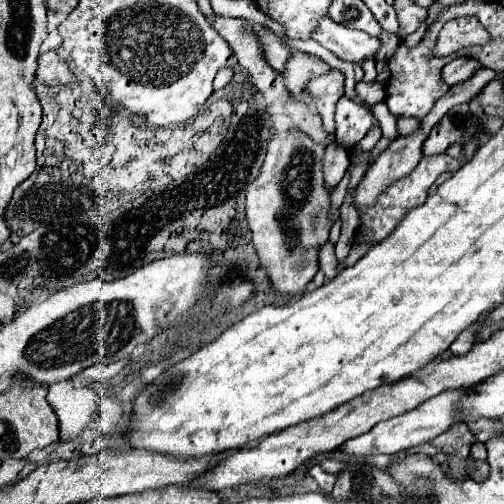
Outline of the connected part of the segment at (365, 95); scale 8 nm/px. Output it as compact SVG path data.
M377 81L375 83L359 82L355 89L357 95L370 105L382 102L386 97L385 85Z

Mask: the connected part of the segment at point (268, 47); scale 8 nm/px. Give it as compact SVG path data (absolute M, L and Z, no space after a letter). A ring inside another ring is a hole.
M259 31L259 39L261 39L261 45L265 49L265 59L267 63L275 69L275 71L283 71L283 65L285 61L291 57L291 49L277 37L277 35L269 35L269 33L263 33Z

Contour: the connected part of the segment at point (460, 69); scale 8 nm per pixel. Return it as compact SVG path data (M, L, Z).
M461 57L461 59L455 59L455 61L451 61L451 63L447 63L447 65L443 67L441 79L443 79L443 83L447 83L447 85L455 85L455 83L461 83L461 81L469 79L469 77L473 75L473 71L479 69L479 67L481 67L481 65L479 65L475 59L471 59L471 57Z

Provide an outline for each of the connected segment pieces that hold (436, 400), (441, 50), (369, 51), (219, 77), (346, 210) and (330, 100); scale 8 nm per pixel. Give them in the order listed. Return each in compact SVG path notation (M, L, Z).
M467 389L445 391L445 393L425 401L423 405L419 405L415 411L407 411L403 415L387 419L387 421L375 425L371 431L367 431L367 435L359 435L355 439L349 439L347 443L343 443L339 447L339 451L345 455L379 455L379 453L405 451L405 449L423 445L427 441L433 441L435 437L445 433L453 423L457 423L455 415L459 415L459 411L455 411L455 403L459 403L459 399L463 399L463 395L467 395Z
M475 17L451 19L441 29L433 53L437 57L445 57L445 55L451 55L459 49L465 49L471 45L485 45L489 41L491 41L491 35Z
M323 17L319 21L319 27L311 35L311 39L319 41L341 61L351 61L351 63L363 63L365 59L373 59L375 53L381 49L381 39L333 23L329 17Z
M221 69L221 71L215 75L213 89L215 89L215 91L219 91L219 89L227 87L227 85L231 83L231 79L233 79L233 71L231 71L231 69Z
M349 193L343 201L339 211L342 218L342 227L341 227L341 237L335 245L335 255L337 255L337 261L339 261L339 269L345 269L345 257L349 255L349 249L354 242L355 230L358 228L360 223L359 213L351 207L351 201L349 201Z
M333 69L321 77L311 79L307 85L307 91L313 95L313 99L319 107L317 111L323 119L325 133L335 133L333 113L335 113L337 99L343 95L343 75L337 69Z

